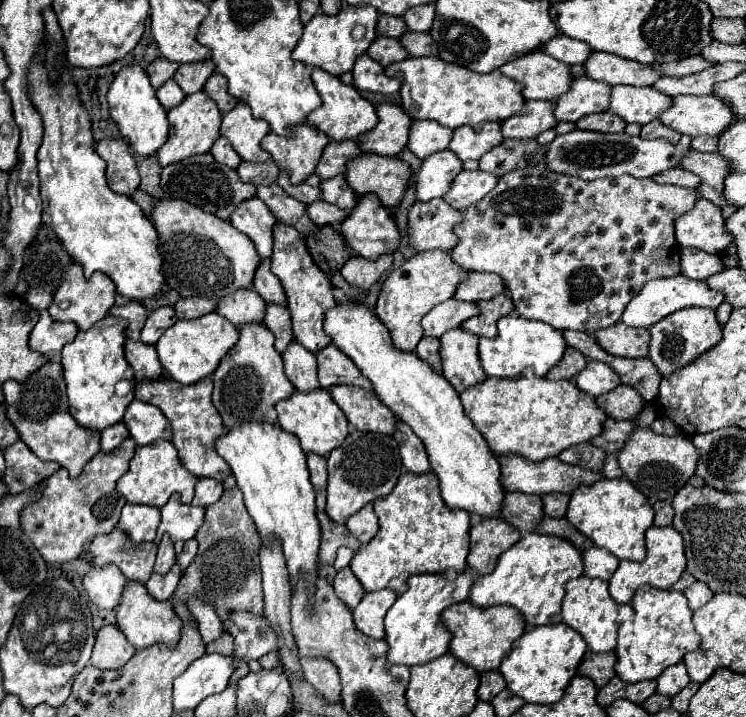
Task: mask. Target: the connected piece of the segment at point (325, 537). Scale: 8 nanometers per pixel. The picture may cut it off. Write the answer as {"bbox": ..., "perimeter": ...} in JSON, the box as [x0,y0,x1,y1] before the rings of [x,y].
{"bbox":[318,510,360,566],"perimeter":[[[318,510],[318,522],[320,522],[320,530],[322,530],[322,538],[320,538],[320,552],[318,552],[318,562],[322,566],[326,564],[332,564],[334,558],[336,558],[336,550],[340,546],[348,546],[348,548],[354,548],[358,550],[360,548],[360,542],[350,536],[348,528],[346,526],[336,526],[324,512]]]}

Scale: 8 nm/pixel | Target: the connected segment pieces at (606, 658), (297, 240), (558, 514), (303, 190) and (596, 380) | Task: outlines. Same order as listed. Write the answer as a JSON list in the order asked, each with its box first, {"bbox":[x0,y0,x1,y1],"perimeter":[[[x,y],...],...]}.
[{"bbox":[578,650,616,688],"perimeter":[[[586,650],[584,660],[578,666],[578,674],[592,678],[596,688],[602,688],[616,674],[614,664],[616,664],[616,654],[614,652],[594,654],[592,650]]]},{"bbox":[272,222,336,352],"perimeter":[[[282,222],[274,224],[274,250],[272,250],[272,272],[280,278],[282,288],[286,292],[286,306],[292,316],[292,332],[296,342],[300,342],[306,350],[318,352],[330,344],[330,336],[322,330],[322,318],[328,308],[336,302],[332,298],[332,284],[326,274],[312,262],[312,256],[304,244],[302,234],[286,226]]]},{"bbox":[542,494,568,518],"perimeter":[[[544,494],[542,502],[544,502],[544,514],[552,516],[552,518],[564,518],[566,508],[568,508],[568,494]]]},{"bbox":[276,170,320,204],"perimeter":[[[280,170],[278,178],[276,178],[276,184],[282,186],[282,188],[286,190],[286,194],[290,194],[292,198],[296,198],[296,200],[300,200],[300,202],[304,202],[304,204],[310,204],[310,202],[320,200],[320,178],[318,178],[316,174],[308,176],[308,180],[304,180],[304,184],[294,186],[294,184],[290,182],[288,172]]]},{"bbox":[576,362,620,396],"perimeter":[[[588,362],[586,368],[576,376],[576,386],[592,396],[600,396],[604,392],[610,392],[620,384],[618,374],[604,362]]]}]

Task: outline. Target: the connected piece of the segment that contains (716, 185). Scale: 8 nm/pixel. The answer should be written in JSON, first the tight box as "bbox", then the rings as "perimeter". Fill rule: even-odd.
{"bbox":[680,148,728,206],"perimeter":[[[690,148],[684,154],[684,160],[680,160],[680,166],[696,176],[700,176],[700,188],[698,194],[716,206],[726,206],[722,198],[722,188],[724,188],[724,178],[728,176],[728,164],[724,162],[722,156],[718,154],[708,154],[708,152],[698,152]]]}

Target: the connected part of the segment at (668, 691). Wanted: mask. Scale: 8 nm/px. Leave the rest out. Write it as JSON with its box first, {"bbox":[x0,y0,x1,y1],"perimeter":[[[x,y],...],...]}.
{"bbox":[656,662,690,696],"perimeter":[[[678,662],[678,664],[674,664],[674,666],[668,666],[668,668],[656,678],[656,682],[658,682],[658,690],[656,690],[658,694],[676,696],[676,694],[690,682],[690,678],[688,678],[688,672],[686,672],[684,664]]]}

